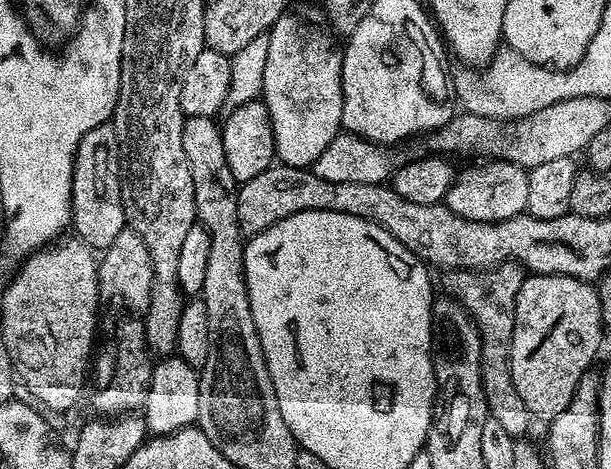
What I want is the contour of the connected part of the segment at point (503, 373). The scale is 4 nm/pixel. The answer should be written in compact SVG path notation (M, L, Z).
M517 262L501 263L489 271L447 270L445 294L455 299L473 317L482 338L480 373L484 385L486 410L489 418L497 421L516 441L529 436L532 416L528 405L520 397L516 385L512 385L512 333L514 332L514 310L520 285L526 280L527 272Z

